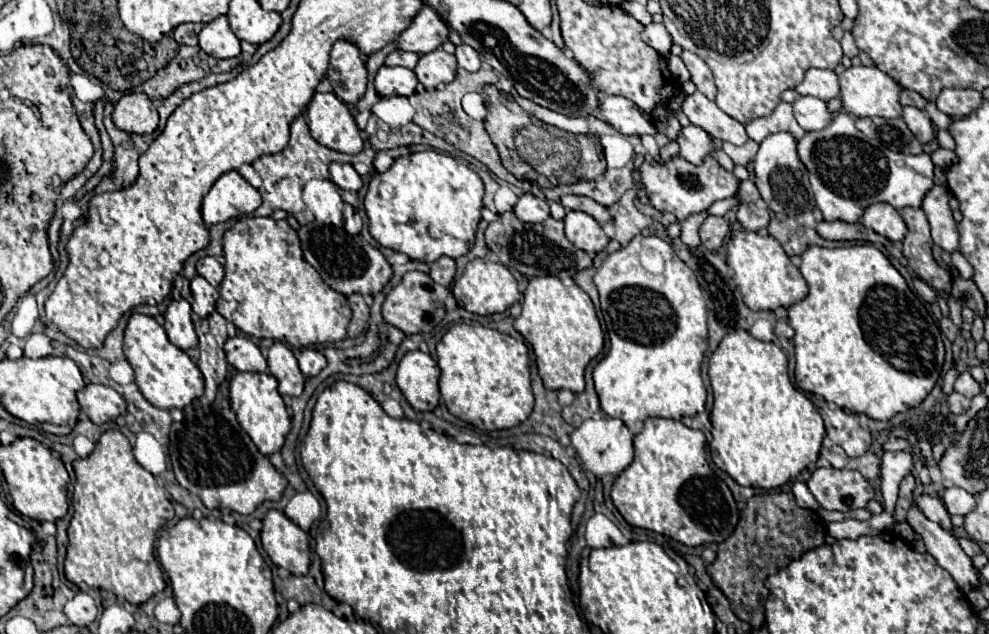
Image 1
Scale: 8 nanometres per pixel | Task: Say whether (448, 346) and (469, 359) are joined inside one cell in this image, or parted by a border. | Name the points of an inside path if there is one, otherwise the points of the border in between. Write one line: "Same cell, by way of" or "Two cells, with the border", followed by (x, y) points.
Same cell, by way of (459, 352)

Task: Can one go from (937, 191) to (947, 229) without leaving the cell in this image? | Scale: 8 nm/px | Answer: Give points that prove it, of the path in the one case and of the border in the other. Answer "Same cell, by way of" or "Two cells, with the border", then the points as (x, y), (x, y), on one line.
Same cell, by way of (943, 209)

